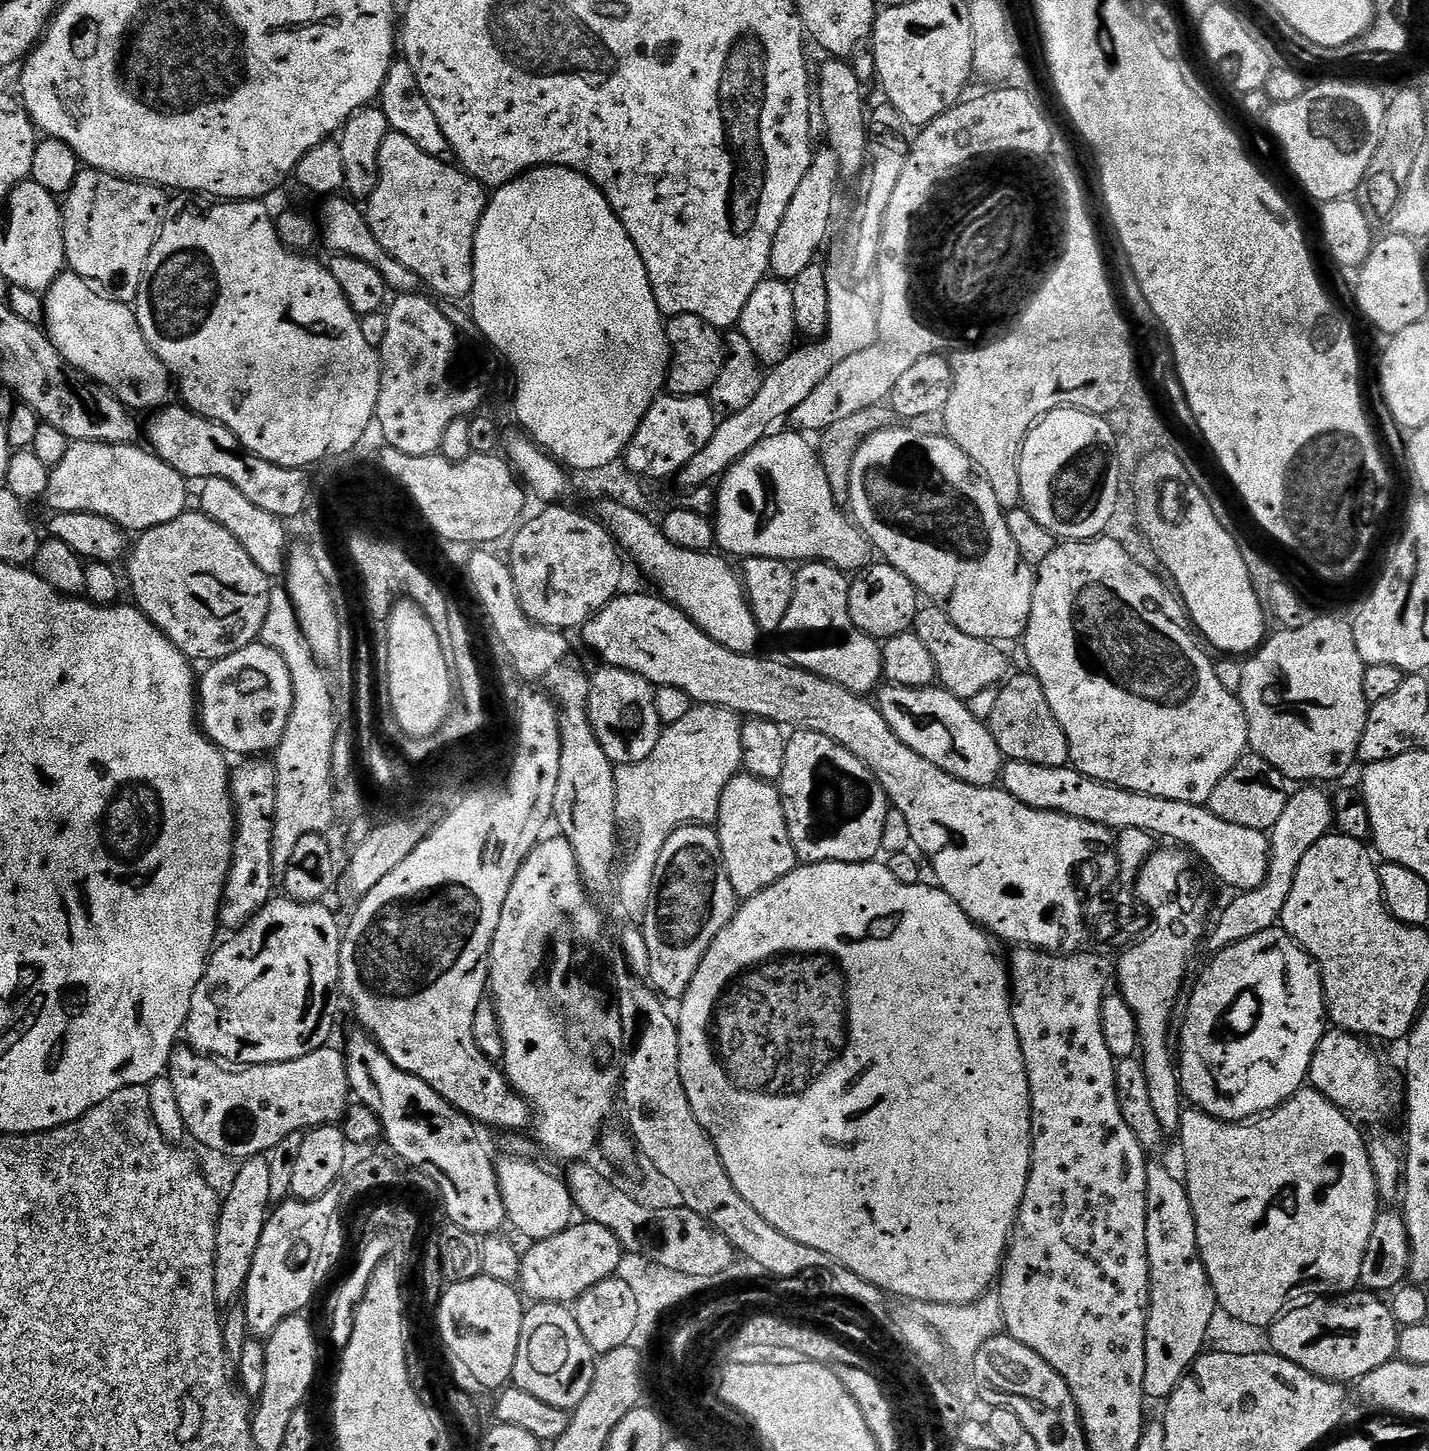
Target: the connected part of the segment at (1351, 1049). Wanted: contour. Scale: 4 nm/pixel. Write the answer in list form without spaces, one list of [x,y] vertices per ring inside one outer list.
[[[1339,1030],[1325,1031],[1323,1038],[1318,1042],[1316,1052],[1312,1055],[1312,1065],[1308,1068],[1308,1080],[1311,1087],[1316,1088],[1330,1102],[1343,1108],[1349,1114],[1361,1116],[1368,1120],[1371,1116],[1388,1116],[1396,1107],[1402,1104],[1402,1084],[1396,1081],[1396,1076],[1376,1057],[1373,1045],[1367,1039],[1353,1036],[1351,1032]]]

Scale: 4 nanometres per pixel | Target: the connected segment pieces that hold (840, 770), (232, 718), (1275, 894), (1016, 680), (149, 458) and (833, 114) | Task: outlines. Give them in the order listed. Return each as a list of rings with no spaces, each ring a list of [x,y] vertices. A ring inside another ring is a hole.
[[[793,731],[787,737],[778,787],[797,861],[866,864],[881,855],[882,825],[890,807],[888,796],[872,771],[834,738]]]
[[[254,643],[230,654],[221,660],[213,660],[198,680],[198,719],[205,736],[225,754],[233,752],[236,758],[256,758],[275,750],[282,742],[286,726],[290,722],[292,708],[296,707],[294,686],[290,678],[290,670],[278,654],[270,646]]]
[[[1304,786],[1301,787],[1300,791],[1289,795],[1288,805],[1282,814],[1282,818],[1278,818],[1276,825],[1270,829],[1272,849],[1270,850],[1270,862],[1266,870],[1266,878],[1262,882],[1262,886],[1258,886],[1249,892],[1233,895],[1234,898],[1225,906],[1224,913],[1217,918],[1216,925],[1214,925],[1214,920],[1210,931],[1207,933],[1206,948],[1208,944],[1209,953],[1221,952],[1226,946],[1230,946],[1234,942],[1242,942],[1242,938],[1254,938],[1254,934],[1262,934],[1262,930],[1277,927],[1282,910],[1286,906],[1286,898],[1290,898],[1290,886],[1294,886],[1294,874],[1298,870],[1302,858],[1306,858],[1306,850],[1310,850],[1310,846],[1314,846],[1314,842],[1318,842],[1323,836],[1329,835],[1334,824],[1329,793],[1319,792],[1316,788],[1319,787]]]
[[[1012,674],[999,685],[999,690],[998,703],[986,723],[1005,761],[1034,762],[1034,766],[1047,768],[1069,767],[1070,746],[1066,734],[1062,734],[1062,726],[1058,726],[1058,718],[1054,718],[1054,710],[1050,710],[1050,702],[1046,702],[1042,682],[1031,674]]]
[[[71,441],[62,462],[55,464],[49,471],[46,504],[52,507],[53,513],[89,512],[102,518],[110,518],[117,526],[133,534],[145,532],[154,526],[162,526],[166,522],[174,522],[174,518],[178,518],[188,507],[189,481],[155,452],[147,447],[140,447],[136,444]]]
[[[828,58],[820,68],[820,85],[816,84],[814,96],[818,101],[818,112],[823,119],[823,135],[828,135],[827,147],[834,150],[838,158],[841,177],[845,181],[856,180],[860,171],[865,171],[870,156],[868,145],[869,117],[864,112],[864,88],[860,76],[844,58]],[[869,154],[869,156],[868,156]],[[864,159],[865,164],[864,164]]]

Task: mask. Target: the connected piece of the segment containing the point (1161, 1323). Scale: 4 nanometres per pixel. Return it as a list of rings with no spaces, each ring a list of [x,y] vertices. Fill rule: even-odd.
[[[1154,1158],[1148,1160],[1148,1169],[1146,1170],[1146,1254],[1148,1255],[1148,1265],[1150,1266],[1150,1290],[1148,1291],[1148,1321],[1146,1322],[1146,1378],[1144,1379],[1144,1394],[1149,1401],[1167,1401],[1173,1390],[1180,1385],[1182,1378],[1188,1374],[1192,1363],[1205,1351],[1207,1327],[1210,1324],[1210,1318],[1213,1318],[1218,1309],[1212,1283],[1206,1274],[1206,1266],[1202,1262],[1200,1251],[1198,1250],[1198,1234],[1196,1233],[1196,1223],[1194,1222],[1194,1210],[1190,1206],[1190,1198],[1188,1197],[1188,1185],[1177,1173],[1176,1176],[1162,1161],[1154,1160]]]

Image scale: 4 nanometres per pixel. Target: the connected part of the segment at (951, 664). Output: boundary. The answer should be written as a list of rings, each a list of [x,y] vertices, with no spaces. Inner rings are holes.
[[[935,606],[921,607],[916,614],[914,631],[926,650],[930,650],[934,657],[937,681],[950,694],[954,694],[960,700],[967,701],[974,698],[974,694],[982,694],[982,690],[997,687],[1009,675],[1008,660],[999,643],[982,638],[974,638],[970,634],[962,634],[958,626],[954,626],[948,620],[948,615],[942,608]]]

